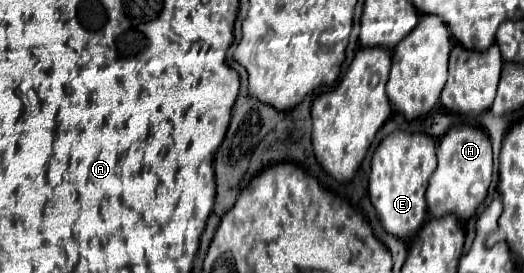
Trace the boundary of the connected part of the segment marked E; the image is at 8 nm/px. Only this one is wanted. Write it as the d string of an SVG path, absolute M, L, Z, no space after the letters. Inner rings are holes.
M395 130L385 136L377 146L371 160L371 176L369 176L369 198L377 210L379 220L385 230L399 238L411 238L427 218L425 190L431 174L437 168L435 158L435 140L423 132L411 134L403 130Z

